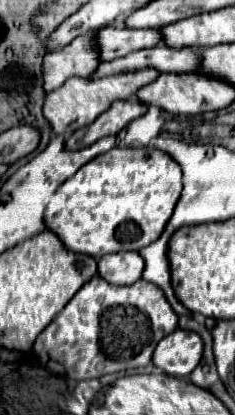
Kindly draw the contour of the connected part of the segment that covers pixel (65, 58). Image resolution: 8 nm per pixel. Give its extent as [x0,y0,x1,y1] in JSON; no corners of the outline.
[42,35,98,89]

